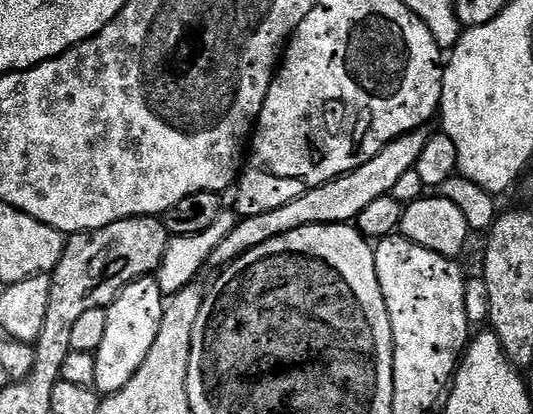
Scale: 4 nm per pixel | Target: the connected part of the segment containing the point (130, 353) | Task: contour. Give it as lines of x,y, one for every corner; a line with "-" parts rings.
156,277
137,278
127,284
119,292
119,296
107,308
107,329
103,336
103,344
99,344
95,360
95,389
98,394
108,396
119,392
129,383
131,376
139,372
139,364
147,360
147,352
151,352
151,344
155,344
155,336
159,336
159,324
163,320
166,295
161,293

